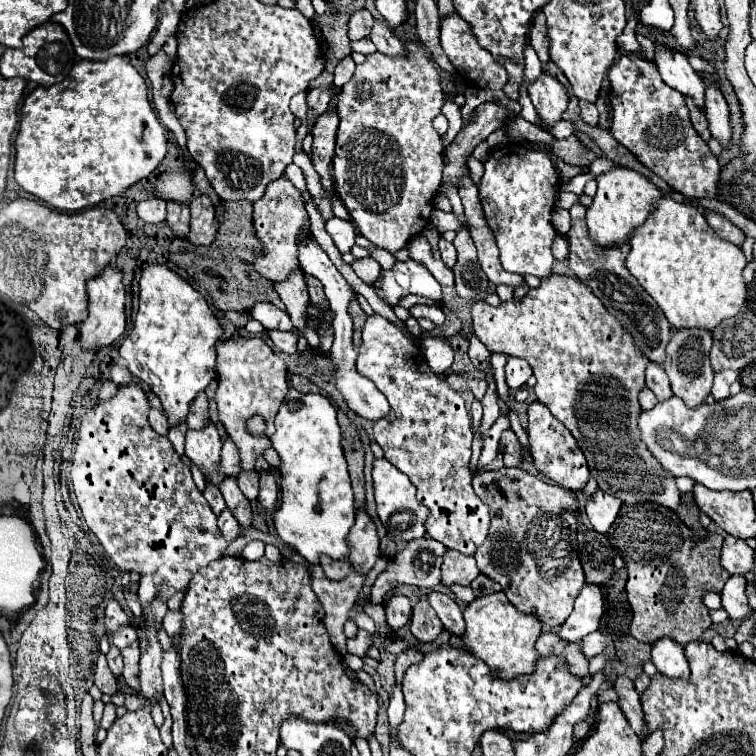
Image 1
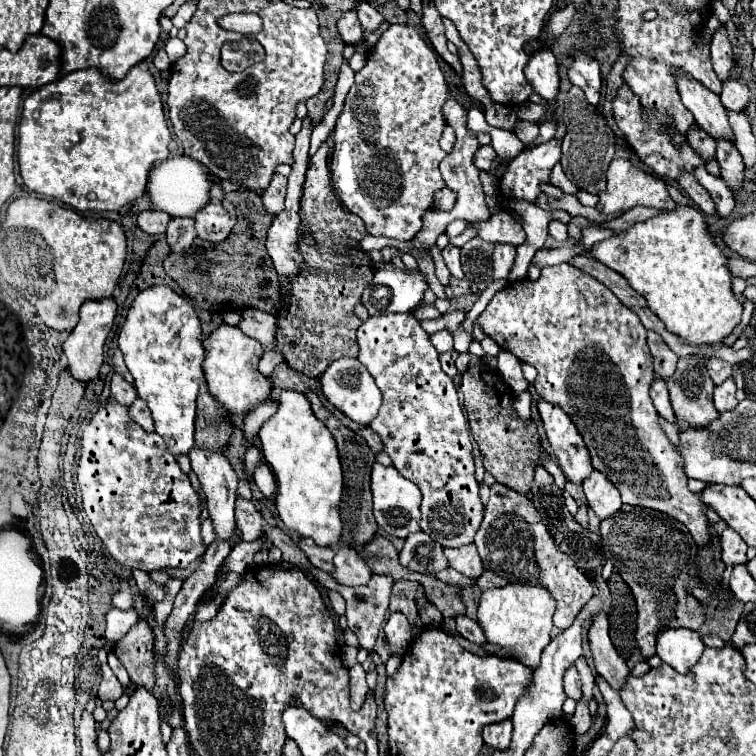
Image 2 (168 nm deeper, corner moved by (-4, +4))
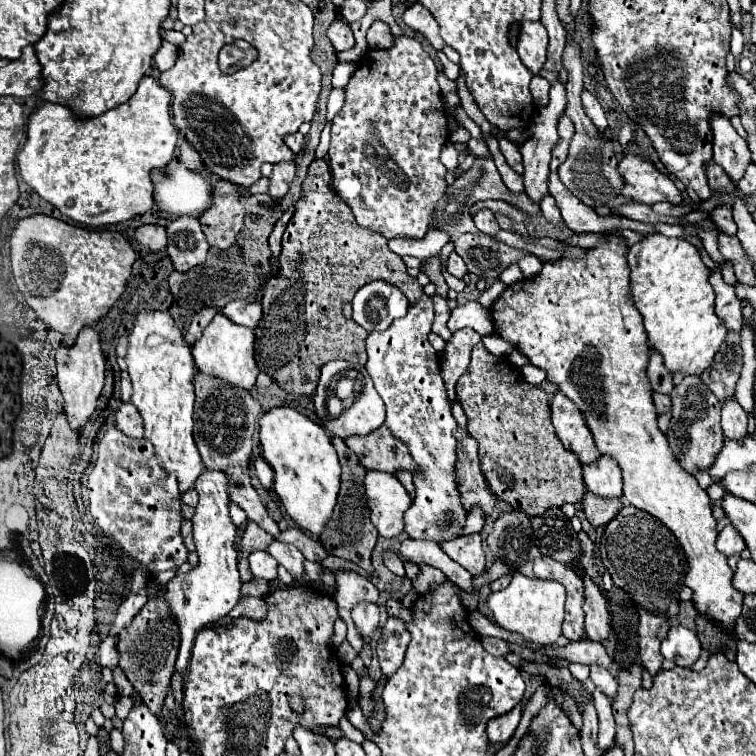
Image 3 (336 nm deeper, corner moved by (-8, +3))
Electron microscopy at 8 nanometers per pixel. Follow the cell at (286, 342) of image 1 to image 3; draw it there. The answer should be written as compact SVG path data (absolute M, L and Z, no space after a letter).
M236 299L236 301L226 303L222 313L226 317L230 317L234 323L256 329L256 323L260 321L260 315L262 315L262 307L260 307L260 303L246 303L242 299Z

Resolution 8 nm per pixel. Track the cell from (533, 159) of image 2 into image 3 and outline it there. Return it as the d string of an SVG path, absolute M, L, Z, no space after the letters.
M564 111L564 115L560 115L558 133L560 133L562 139L572 139L572 135L574 135L574 123L572 123L572 119L566 115L566 111Z

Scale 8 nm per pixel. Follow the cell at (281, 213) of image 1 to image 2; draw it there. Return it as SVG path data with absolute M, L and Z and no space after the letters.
M274 174L268 188L262 192L264 210L272 216L278 216L284 210L284 198L286 198L286 176Z

